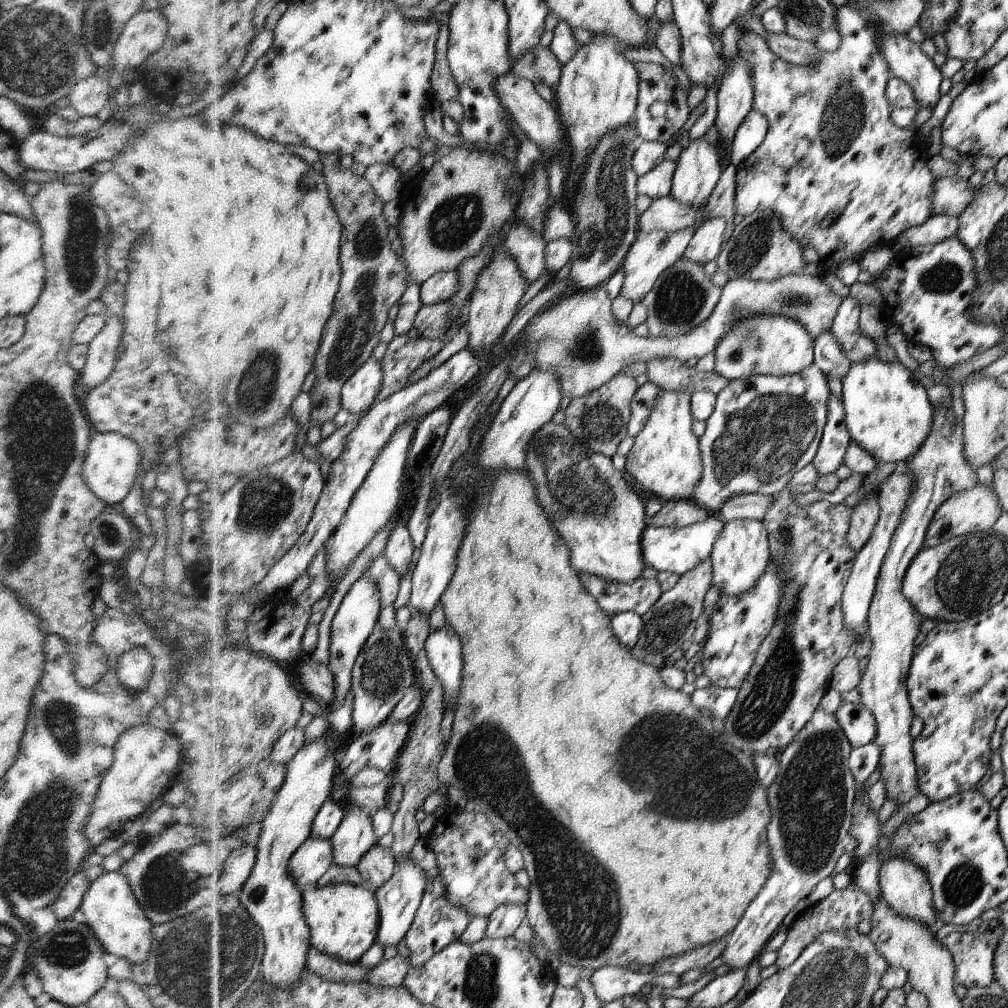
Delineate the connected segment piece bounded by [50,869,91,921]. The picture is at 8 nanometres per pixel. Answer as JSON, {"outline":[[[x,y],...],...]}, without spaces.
{"outline":[[[82,869],[64,885],[58,898],[50,905],[58,921],[72,918],[90,885],[91,882],[87,880]]]}

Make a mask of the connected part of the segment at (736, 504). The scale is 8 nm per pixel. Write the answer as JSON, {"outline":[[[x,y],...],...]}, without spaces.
{"outline":[[[740,493],[720,507],[719,516],[722,522],[738,519],[762,520],[772,503],[773,496],[762,493]]]}

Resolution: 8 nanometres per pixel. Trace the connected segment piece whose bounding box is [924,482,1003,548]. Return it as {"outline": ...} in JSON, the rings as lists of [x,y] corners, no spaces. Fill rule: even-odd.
{"outline":[[[977,483],[973,489],[956,493],[938,508],[926,529],[924,548],[935,547],[951,538],[967,535],[973,532],[990,531],[1003,510],[1001,503],[994,494],[992,483],[984,487]]]}

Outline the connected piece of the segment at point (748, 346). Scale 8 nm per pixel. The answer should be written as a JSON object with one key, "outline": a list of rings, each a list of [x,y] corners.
{"outline":[[[756,315],[732,328],[715,350],[714,372],[729,381],[746,380],[756,375],[793,375],[813,364],[813,338],[798,321],[768,315]]]}

